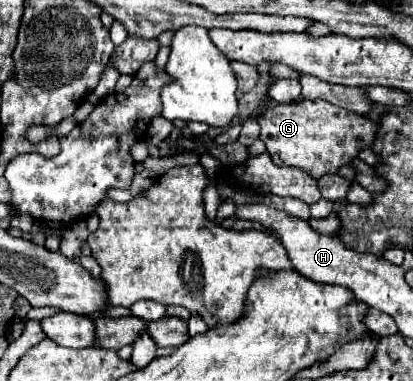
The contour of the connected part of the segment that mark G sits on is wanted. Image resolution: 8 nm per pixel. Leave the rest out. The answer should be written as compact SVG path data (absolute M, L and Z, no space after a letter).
M308 101L300 105L276 105L258 117L260 139L266 143L266 151L280 167L300 167L314 179L336 173L358 155L360 149L370 147L376 133L376 123L358 113L340 109L326 101Z

